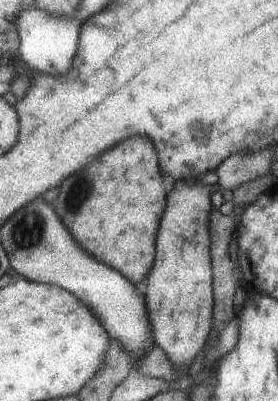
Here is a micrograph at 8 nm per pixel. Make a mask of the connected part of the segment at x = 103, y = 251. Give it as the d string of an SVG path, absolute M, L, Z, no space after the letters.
M133 136L129 140L123 140L109 152L103 152L97 160L91 160L87 168L75 172L75 176L69 176L61 184L61 194L55 204L67 228L75 232L79 244L83 244L83 248L87 248L91 256L99 256L99 260L111 264L111 268L119 268L119 272L123 272L129 280L135 280L135 284L145 280L155 264L155 240L161 226L161 216L165 214L165 206L167 192L163 174L159 168L155 146L147 136Z

